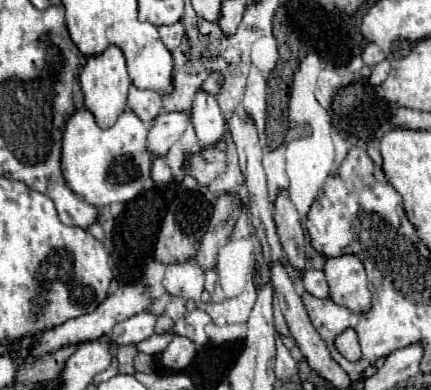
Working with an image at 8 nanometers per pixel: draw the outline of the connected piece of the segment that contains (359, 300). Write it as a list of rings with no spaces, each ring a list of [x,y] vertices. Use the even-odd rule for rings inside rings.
[[[356,255],[328,257],[324,261],[324,275],[330,287],[330,299],[334,303],[356,313],[362,313],[370,307],[366,271]]]

